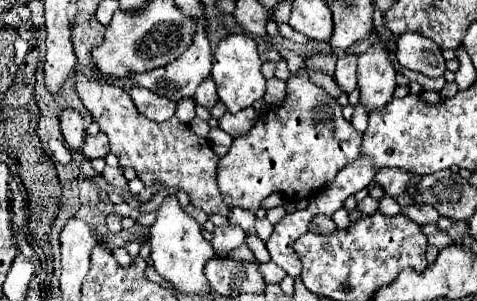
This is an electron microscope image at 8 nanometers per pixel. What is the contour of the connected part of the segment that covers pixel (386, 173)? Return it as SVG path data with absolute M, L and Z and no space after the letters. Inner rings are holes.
M379 168L375 182L385 190L387 196L397 198L397 196L407 194L411 178L415 178L415 174L405 172L401 168Z

